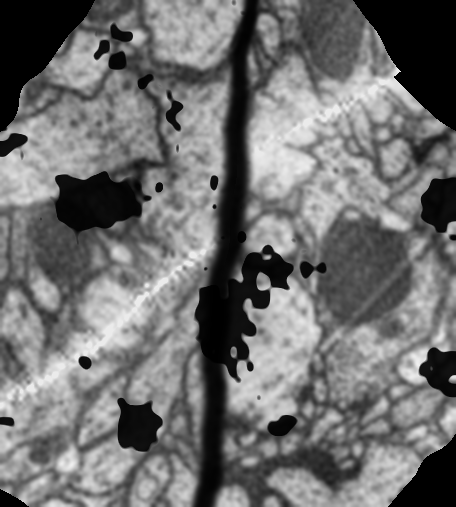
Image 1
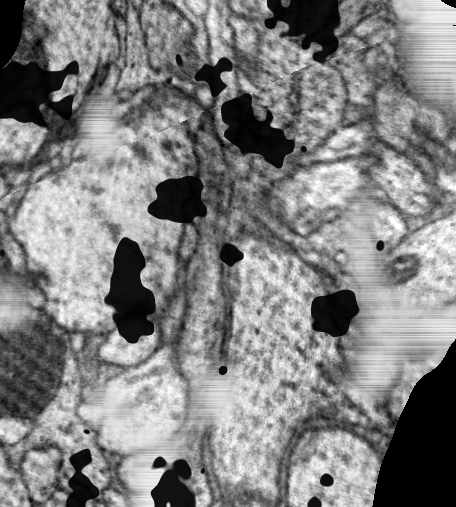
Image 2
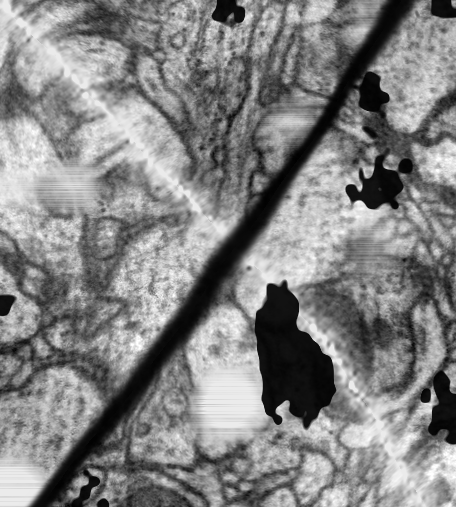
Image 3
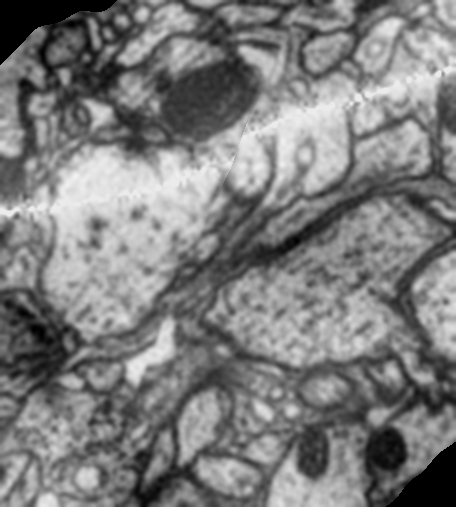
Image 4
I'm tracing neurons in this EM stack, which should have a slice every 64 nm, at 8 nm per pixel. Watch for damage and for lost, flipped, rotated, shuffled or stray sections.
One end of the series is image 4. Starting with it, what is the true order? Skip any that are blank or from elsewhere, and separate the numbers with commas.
4, 2, 3, 1

